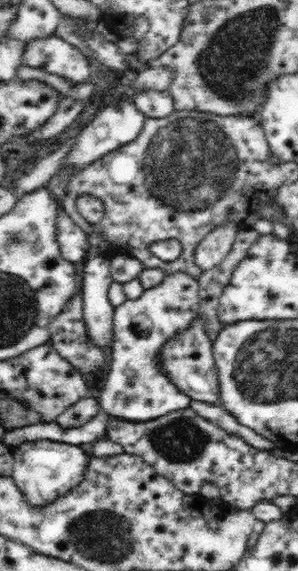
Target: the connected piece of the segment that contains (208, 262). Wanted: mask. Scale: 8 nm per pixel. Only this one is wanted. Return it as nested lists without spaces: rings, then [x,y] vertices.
[[[232,220],[216,226],[208,235],[205,235],[195,247],[196,266],[206,271],[222,263],[230,253],[233,244],[237,243],[237,233],[241,228],[243,228],[242,225]]]

